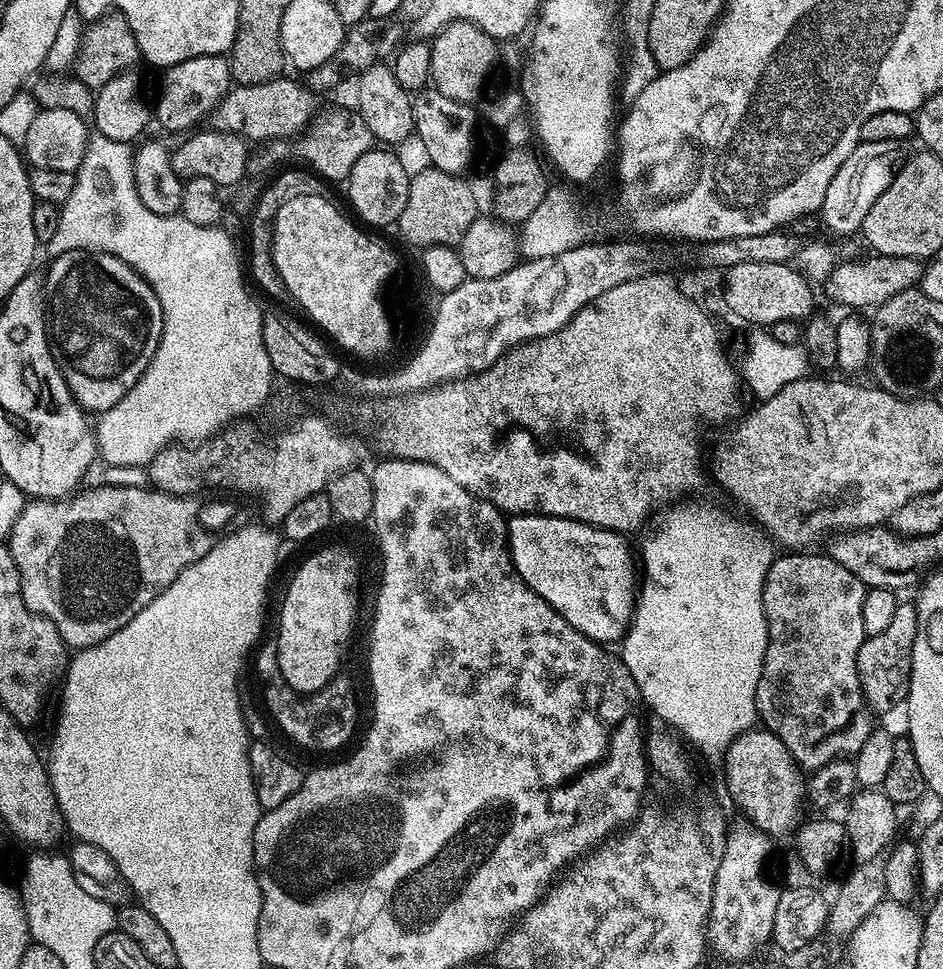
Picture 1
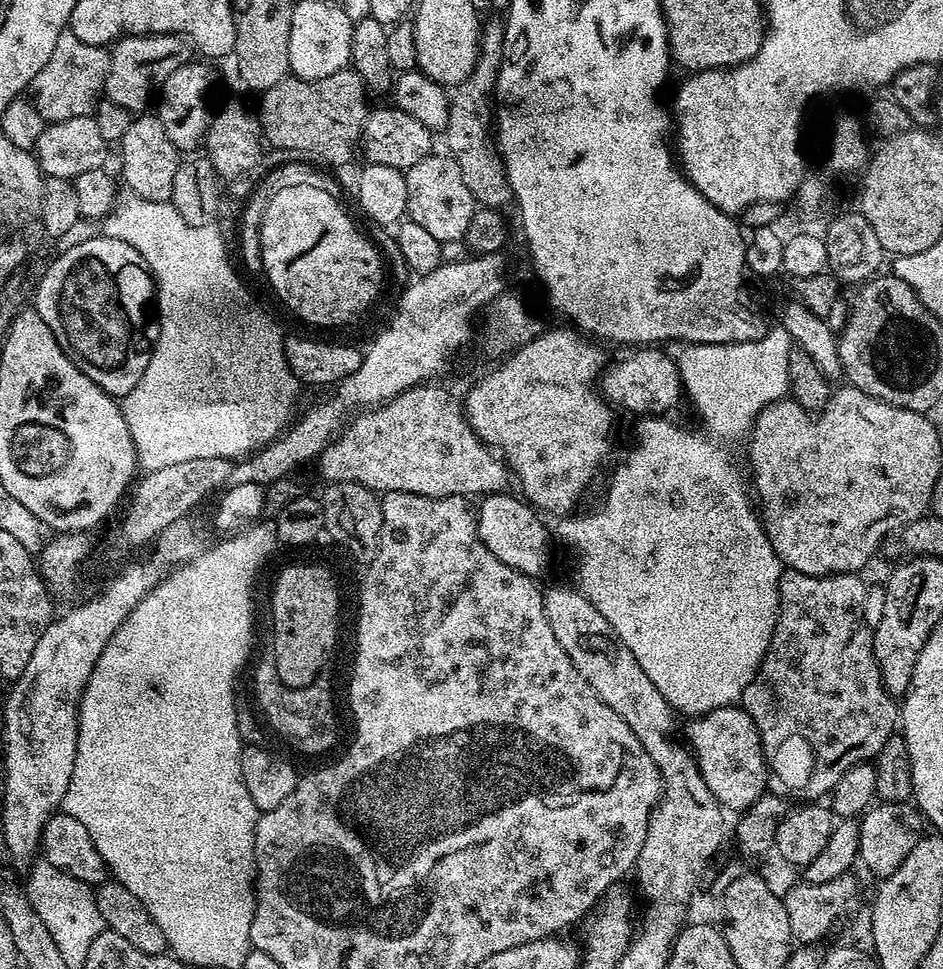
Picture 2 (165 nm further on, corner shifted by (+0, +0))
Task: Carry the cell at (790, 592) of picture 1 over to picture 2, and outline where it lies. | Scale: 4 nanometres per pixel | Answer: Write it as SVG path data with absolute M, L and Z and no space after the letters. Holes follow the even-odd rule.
M784 570L780 573L780 617L776 620L776 629L772 635L772 641L768 647L768 652L764 655L764 660L760 663L760 669L756 671L756 679L746 686L744 695L742 697L742 707L750 714L750 718L754 718L754 726L758 726L758 734L760 735L760 741L762 742L762 750L764 751L764 763L771 775L785 788L785 793L793 792L800 802L816 802L821 798L827 797L833 786L846 774L846 770L850 770L856 764L863 764L871 761L878 754L878 750L882 750L882 746L886 742L886 738L890 738L894 735L898 728L898 704L891 694L886 690L886 686L882 682L880 677L880 671L878 670L878 662L874 658L874 646L872 645L873 629L868 627L868 623L864 621L864 615L862 614L862 602L866 598L866 584L865 581L860 581L861 577L854 572L843 572L842 574L834 574L833 576L811 576L810 574L802 574L801 572L793 572L791 570Z

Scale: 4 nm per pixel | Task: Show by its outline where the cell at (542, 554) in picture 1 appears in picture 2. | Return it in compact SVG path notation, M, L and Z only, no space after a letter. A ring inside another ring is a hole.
M493 494L485 496L479 501L476 512L476 533L480 541L506 566L518 570L522 574L533 578L540 578L544 567L548 564L548 532L539 520L537 509L525 502L519 495Z

